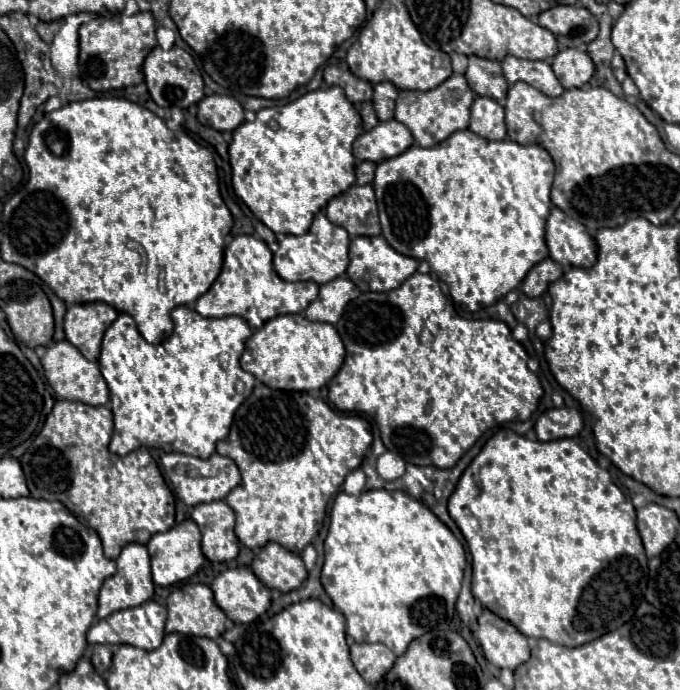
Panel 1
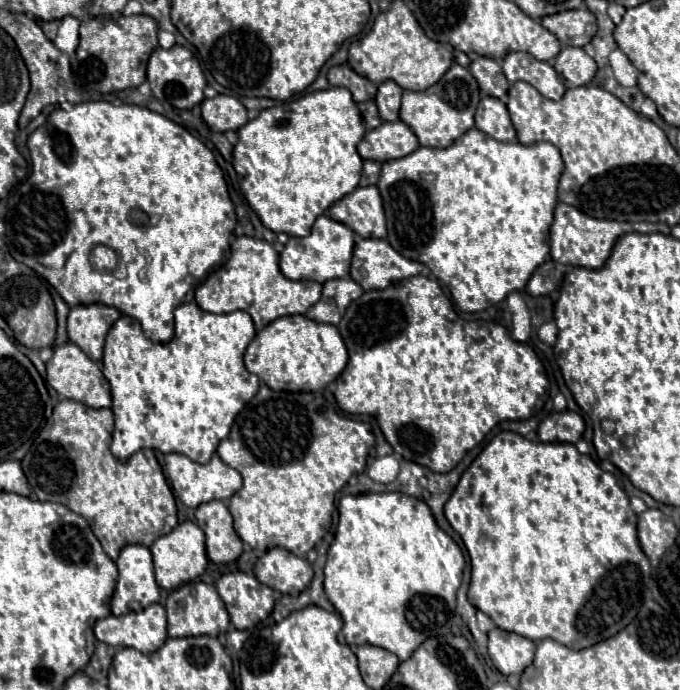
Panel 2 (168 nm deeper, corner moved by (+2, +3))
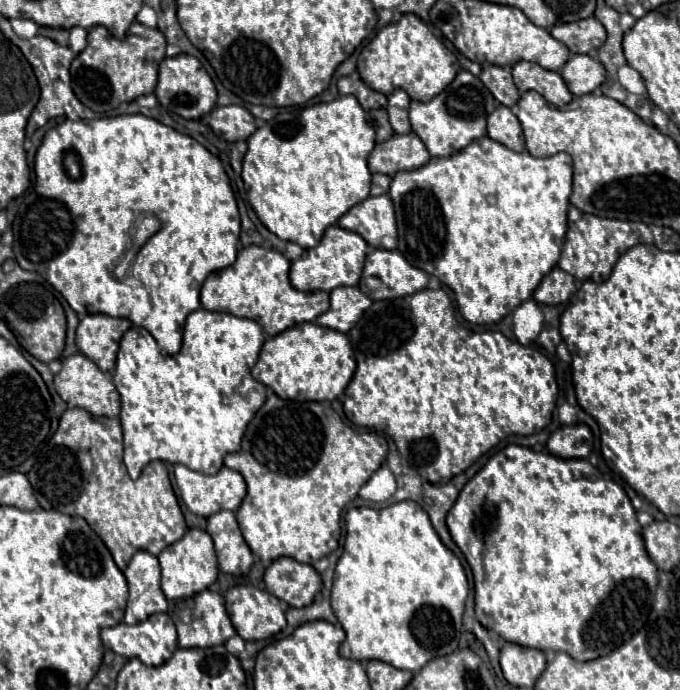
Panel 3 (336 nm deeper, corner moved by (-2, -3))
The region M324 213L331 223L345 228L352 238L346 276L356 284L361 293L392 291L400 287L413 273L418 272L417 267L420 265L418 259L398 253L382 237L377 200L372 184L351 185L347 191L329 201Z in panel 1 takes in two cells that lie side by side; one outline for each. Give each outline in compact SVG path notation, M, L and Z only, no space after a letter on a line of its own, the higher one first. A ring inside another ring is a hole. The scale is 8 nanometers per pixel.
M372 184L351 185L324 208L327 219L345 228L350 238L382 235L375 190Z
M382 235L374 237L354 237L349 246L349 265L346 276L356 284L360 292L386 292L400 287L413 273L418 272L419 260L405 256L385 241Z

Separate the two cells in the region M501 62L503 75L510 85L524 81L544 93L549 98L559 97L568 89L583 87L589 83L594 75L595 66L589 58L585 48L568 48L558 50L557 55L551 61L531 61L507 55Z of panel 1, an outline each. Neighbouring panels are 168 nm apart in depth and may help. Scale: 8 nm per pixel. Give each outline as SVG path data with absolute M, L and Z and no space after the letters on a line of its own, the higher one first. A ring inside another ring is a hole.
M585 48L558 50L552 57L552 68L565 90L583 87L594 75L595 66Z
M507 55L500 62L505 80L510 85L524 81L549 98L559 97L566 91L555 76L551 61L531 61Z

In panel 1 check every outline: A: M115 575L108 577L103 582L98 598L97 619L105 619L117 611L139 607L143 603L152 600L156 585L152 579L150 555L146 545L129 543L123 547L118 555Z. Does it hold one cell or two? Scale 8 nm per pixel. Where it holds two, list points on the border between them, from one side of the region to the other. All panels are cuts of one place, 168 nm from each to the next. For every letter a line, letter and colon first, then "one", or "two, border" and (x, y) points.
A: one

